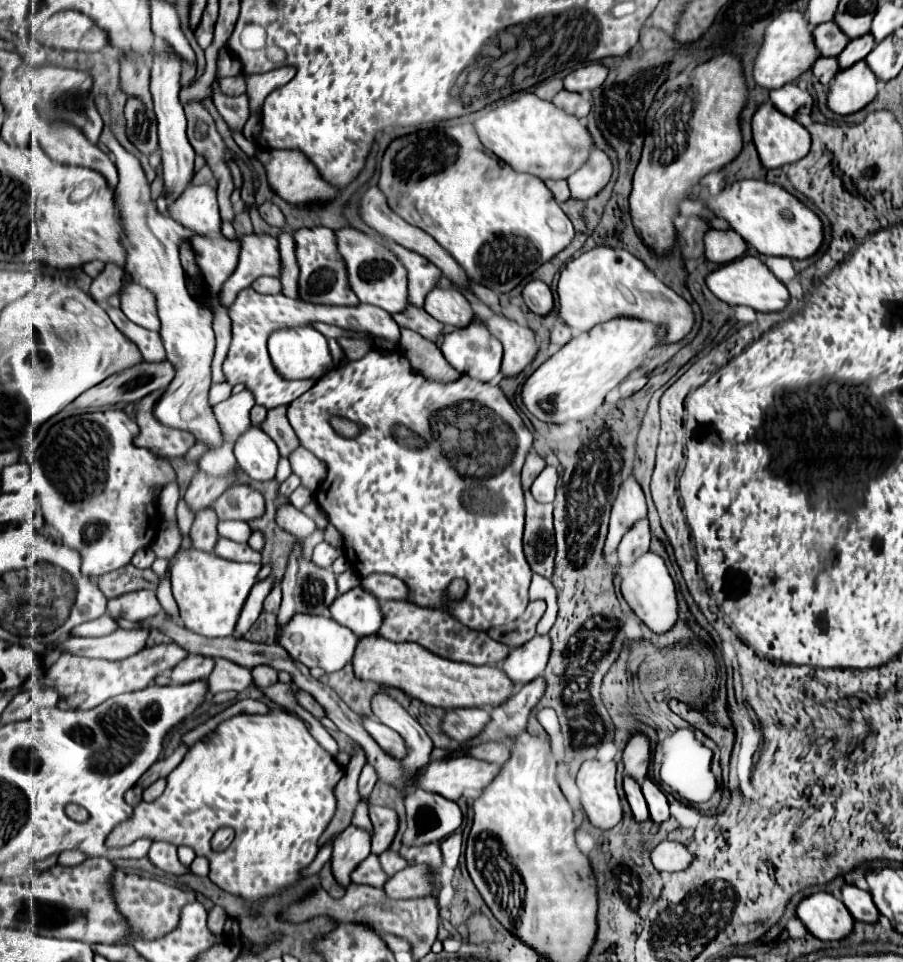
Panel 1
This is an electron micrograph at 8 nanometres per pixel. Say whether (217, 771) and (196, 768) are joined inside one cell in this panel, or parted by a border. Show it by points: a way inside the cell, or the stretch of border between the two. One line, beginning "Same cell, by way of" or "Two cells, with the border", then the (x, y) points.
Same cell, by way of (207, 774)

